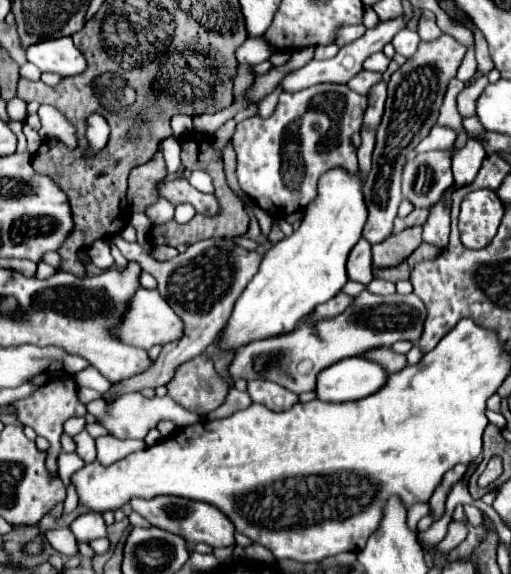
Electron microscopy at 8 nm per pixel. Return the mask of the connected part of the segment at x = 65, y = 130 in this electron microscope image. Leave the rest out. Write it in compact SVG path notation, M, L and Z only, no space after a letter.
M40 105L37 114L40 115L40 121L42 121L42 129L38 131L42 139L56 137L64 141L68 147L76 147L74 127L68 121L64 121L64 115L60 115L54 107L48 107L48 105Z

